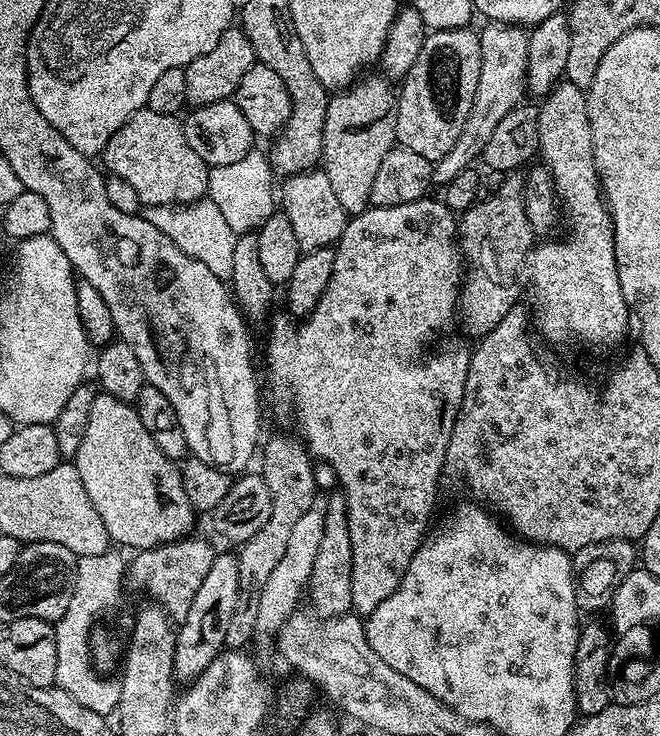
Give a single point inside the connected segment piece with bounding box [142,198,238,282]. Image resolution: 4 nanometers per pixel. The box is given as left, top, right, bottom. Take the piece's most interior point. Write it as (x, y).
(199, 229)

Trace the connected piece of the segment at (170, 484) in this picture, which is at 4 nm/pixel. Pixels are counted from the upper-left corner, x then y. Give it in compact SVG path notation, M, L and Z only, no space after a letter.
M97 394L94 406L90 406L90 422L86 422L86 434L82 434L82 446L78 446L74 463L82 486L86 486L86 494L90 494L90 502L94 502L94 510L98 510L98 518L102 518L102 526L106 526L109 541L116 543L117 540L125 544L120 545L125 549L143 550L182 540L193 531L192 523L198 519L198 513L190 506L186 490L182 490L177 461L166 458L166 454L158 450L158 442L150 438L132 404Z

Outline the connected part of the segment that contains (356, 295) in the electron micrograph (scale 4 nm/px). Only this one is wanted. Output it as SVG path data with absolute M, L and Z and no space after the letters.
M425 198L406 202L402 206L386 206L385 208L368 207L364 212L351 217L344 227L344 233L336 241L336 257L334 258L334 274L330 274L330 282L326 282L326 290L314 310L309 312L297 323L291 315L273 315L272 325L268 328L268 345L264 348L264 364L268 367L268 384L276 391L280 399L280 408L284 412L292 411L292 416L300 420L300 428L304 431L303 443L309 453L317 461L330 462L336 472L339 487L346 506L348 507L348 525L350 526L350 546L354 560L350 574L350 594L353 609L361 617L366 618L378 606L378 602L386 602L390 594L400 585L400 577L404 569L410 566L410 558L422 541L424 531L428 528L428 515L436 504L436 487L440 484L440 471L443 473L448 458L448 443L452 437L452 427L460 412L460 403L464 397L464 387L468 377L469 349L456 348L453 352L440 352L437 356L420 356L420 344L436 344L443 336L452 332L452 323L457 323L457 308L460 302L460 285L466 271L463 255L458 243L458 216L444 205L443 199Z

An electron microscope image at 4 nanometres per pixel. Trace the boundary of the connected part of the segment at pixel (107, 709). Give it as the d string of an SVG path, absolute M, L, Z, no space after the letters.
M109 550L102 554L90 554L77 559L74 598L70 598L70 606L66 614L62 614L62 618L54 624L58 646L56 684L63 692L70 694L70 698L86 706L86 710L94 710L94 714L105 718L115 713L120 686L115 679L101 674L92 667L90 641L98 624L96 619L103 612L110 611L120 600L120 586L124 586L126 582L126 556L123 556L125 555L123 551L120 552Z

